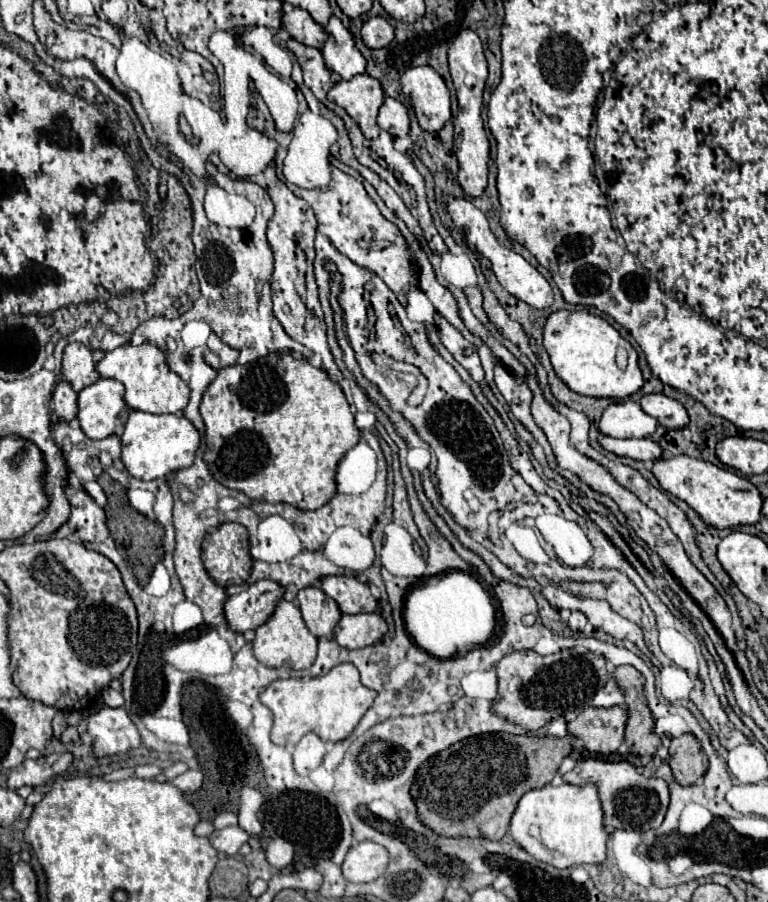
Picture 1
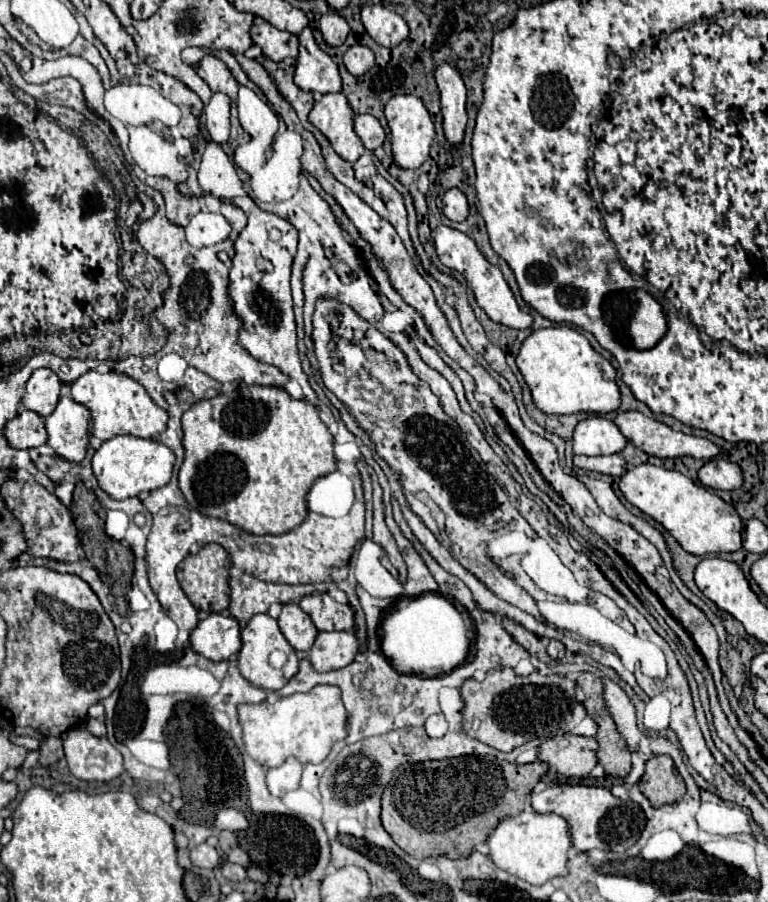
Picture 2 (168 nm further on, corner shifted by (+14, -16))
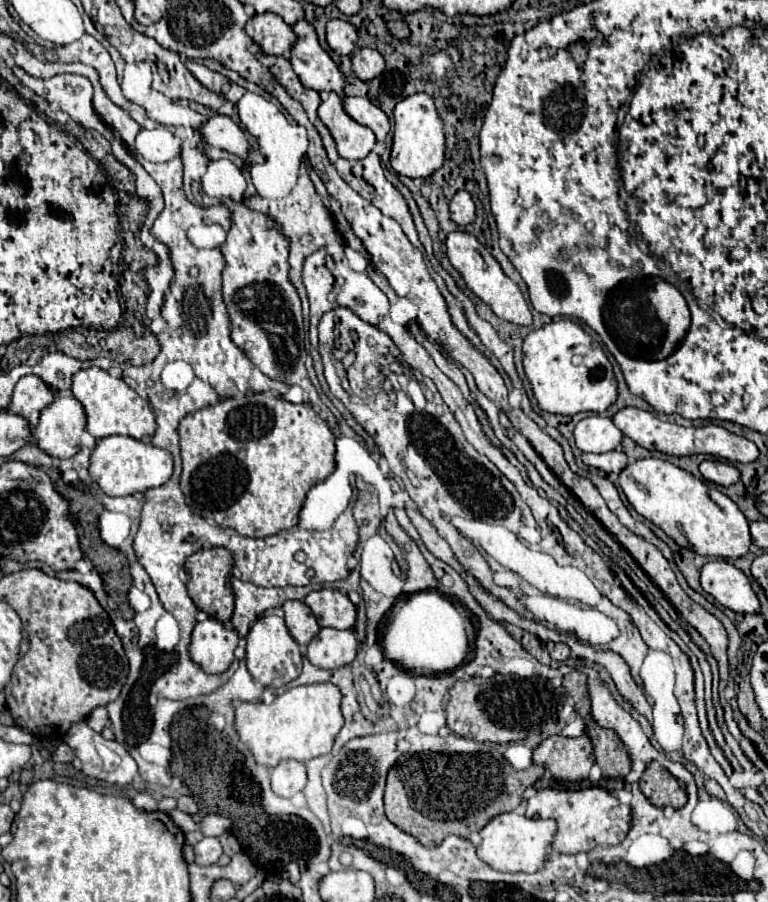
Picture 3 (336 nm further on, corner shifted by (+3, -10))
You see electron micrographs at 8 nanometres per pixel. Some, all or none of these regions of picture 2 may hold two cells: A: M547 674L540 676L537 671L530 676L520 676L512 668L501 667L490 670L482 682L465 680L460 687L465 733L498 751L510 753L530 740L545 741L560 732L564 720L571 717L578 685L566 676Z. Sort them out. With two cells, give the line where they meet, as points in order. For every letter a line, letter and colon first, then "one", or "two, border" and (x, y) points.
A: one

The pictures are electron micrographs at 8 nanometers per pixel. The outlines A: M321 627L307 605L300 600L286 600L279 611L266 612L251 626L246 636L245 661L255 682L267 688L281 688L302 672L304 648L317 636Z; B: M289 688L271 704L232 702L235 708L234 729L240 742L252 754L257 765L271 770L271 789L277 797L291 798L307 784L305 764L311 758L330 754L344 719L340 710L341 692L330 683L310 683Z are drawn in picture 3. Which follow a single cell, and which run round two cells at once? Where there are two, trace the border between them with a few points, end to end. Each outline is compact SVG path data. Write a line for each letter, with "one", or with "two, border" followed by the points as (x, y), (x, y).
A: two, border (280, 611), (288, 633), (303, 648)
B: two, border (302, 762), (296, 759), (284, 759), (274, 768)

